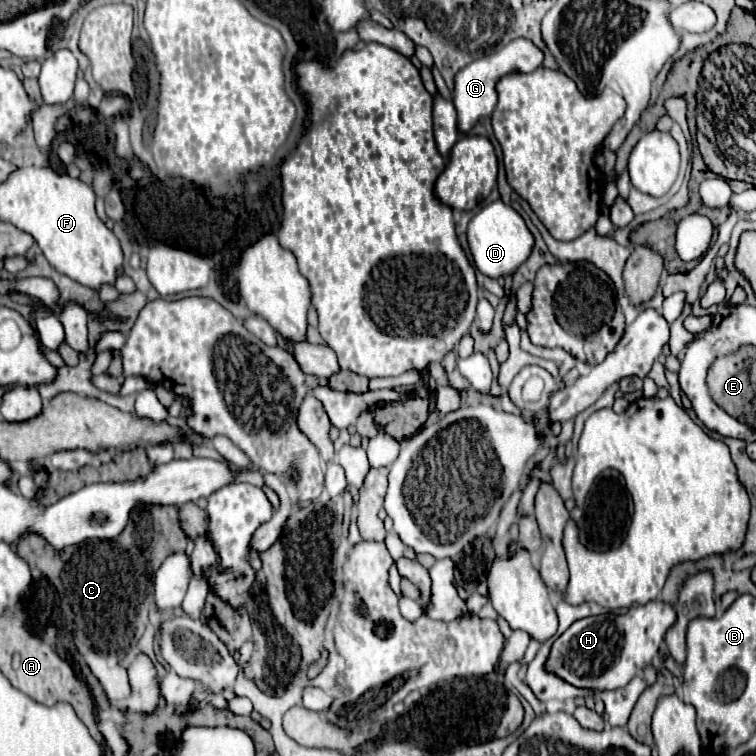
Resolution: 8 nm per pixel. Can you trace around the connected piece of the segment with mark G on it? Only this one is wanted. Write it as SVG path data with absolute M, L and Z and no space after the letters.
M516 38L510 44L506 44L502 50L488 54L488 56L482 56L478 60L474 60L472 64L464 66L454 78L454 92L452 92L452 102L454 102L454 108L458 112L458 132L462 132L462 134L470 132L480 118L492 114L492 110L496 106L496 98L498 98L496 84L504 76L514 74L514 72L520 72L520 74L534 72L536 68L540 68L542 58L544 58L542 50L538 50L530 40Z

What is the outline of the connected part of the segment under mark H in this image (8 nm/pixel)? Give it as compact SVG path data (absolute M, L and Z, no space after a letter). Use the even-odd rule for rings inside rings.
M652 600L642 606L632 606L626 614L600 614L576 620L550 648L546 670L564 682L592 690L606 692L624 688L636 674L640 674L658 654L666 630L676 622L676 612L662 600Z

